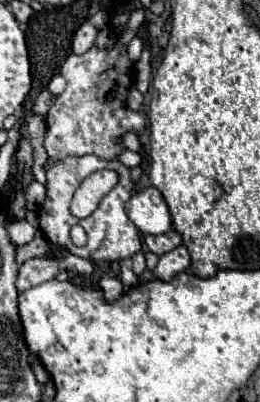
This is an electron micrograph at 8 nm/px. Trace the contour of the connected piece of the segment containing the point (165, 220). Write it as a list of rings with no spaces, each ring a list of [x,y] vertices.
[[[146,187],[132,195],[126,203],[126,213],[144,235],[160,235],[172,227],[168,205],[156,187]]]

